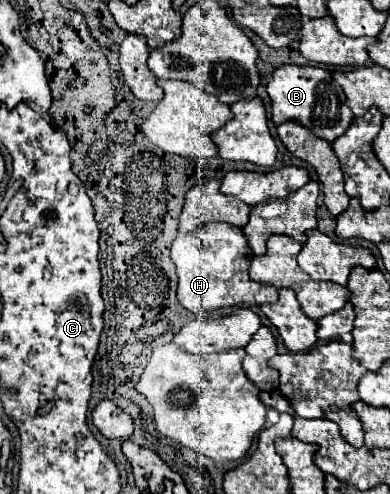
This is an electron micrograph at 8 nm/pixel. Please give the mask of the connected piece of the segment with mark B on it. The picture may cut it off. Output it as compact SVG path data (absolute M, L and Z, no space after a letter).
M282 65L272 73L272 79L266 85L268 97L272 101L272 121L274 125L294 121L302 127L308 127L312 135L334 143L344 131L348 131L354 115L346 107L344 91L338 83L332 81L330 73L320 67L298 67L298 65Z

